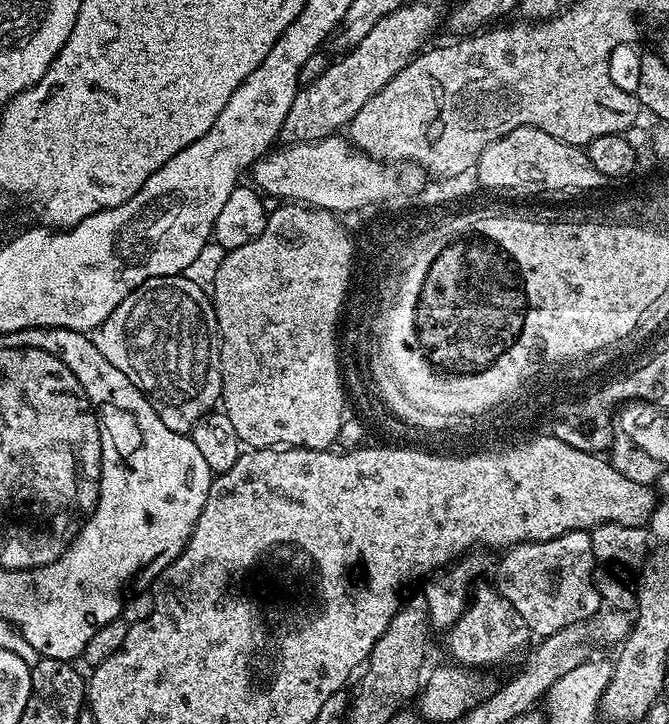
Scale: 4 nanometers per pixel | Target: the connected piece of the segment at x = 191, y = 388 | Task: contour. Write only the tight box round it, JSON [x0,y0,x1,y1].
[90,274,222,433]

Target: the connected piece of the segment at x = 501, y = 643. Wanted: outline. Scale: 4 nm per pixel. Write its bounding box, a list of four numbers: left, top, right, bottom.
[447,583,532,668]

